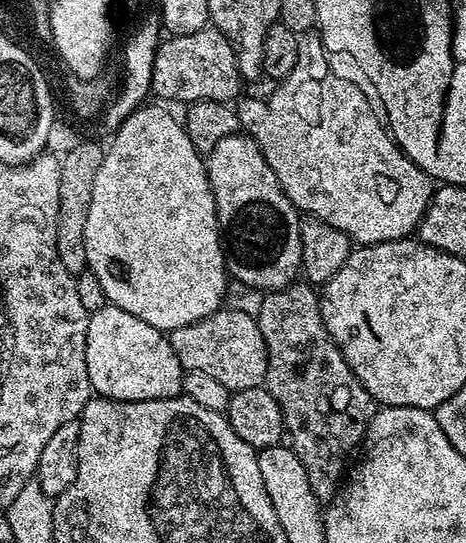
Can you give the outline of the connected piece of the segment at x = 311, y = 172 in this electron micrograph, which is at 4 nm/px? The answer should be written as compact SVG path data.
M306 32L298 34L297 43L299 44L299 57L295 60L295 68L291 68L288 76L280 79L280 81L274 85L277 87L270 92L269 99L267 99L266 102L261 98L242 97L240 99L240 102L242 101L241 106L238 105L236 107L236 112L241 121L241 130L244 131L248 137L256 140L257 146L263 152L267 164L271 168L271 172L275 172L275 180L279 180L283 192L291 200L291 204L297 207L298 211L323 220L327 224L331 224L331 228L339 228L339 232L346 234L357 246L370 246L371 244L379 244L380 242L390 242L391 240L410 237L410 235L420 227L421 217L425 214L425 209L428 208L429 201L433 198L433 191L435 189L434 179L430 178L427 172L423 172L423 168L419 168L419 164L415 164L403 153L392 134L389 133L386 123L379 117L370 95L368 93L365 95L351 79L344 78L341 74L336 74L336 72L329 67L331 58L326 51L325 45L321 42L320 33Z

